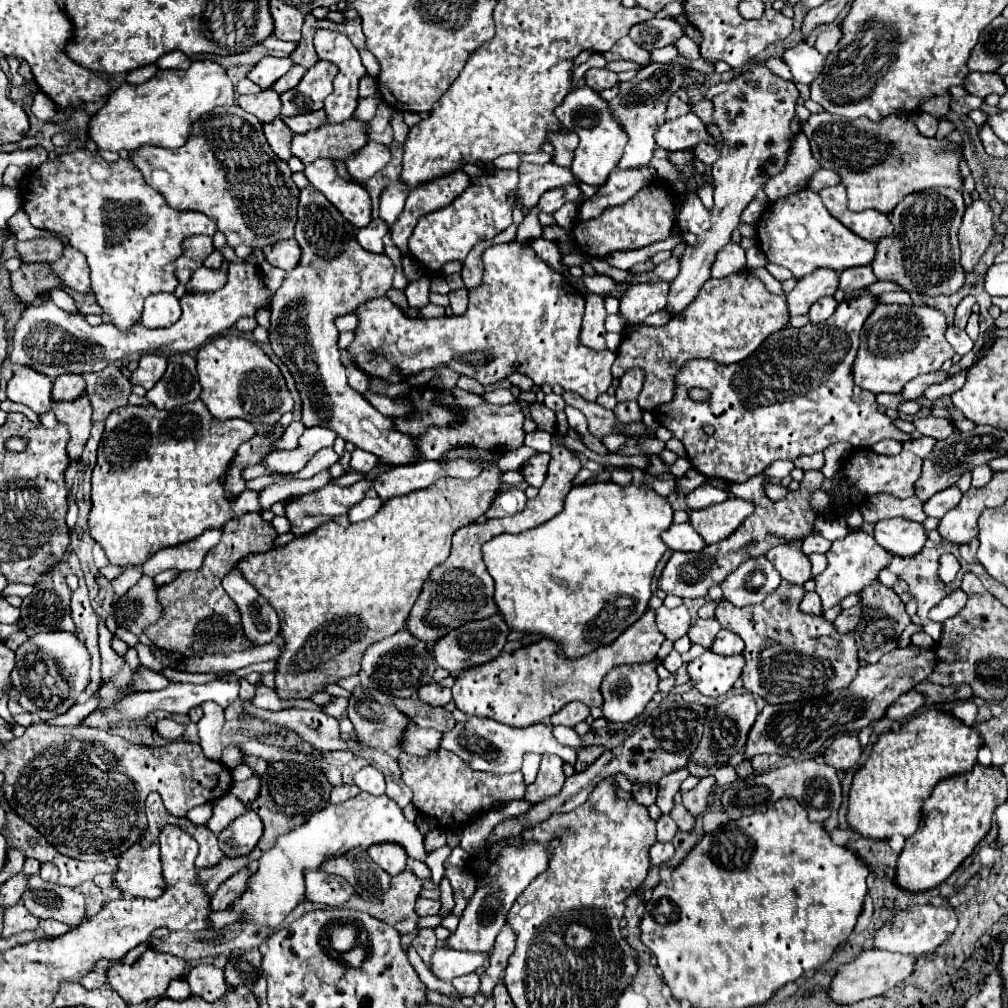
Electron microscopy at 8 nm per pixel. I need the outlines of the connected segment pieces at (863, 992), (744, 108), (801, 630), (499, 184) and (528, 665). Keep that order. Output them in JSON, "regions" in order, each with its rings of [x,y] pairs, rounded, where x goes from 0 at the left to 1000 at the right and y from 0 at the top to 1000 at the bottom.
{"regions":[[[[862,941],[852,945],[844,955],[832,959],[820,979],[820,987],[824,993],[832,997],[844,997],[854,991],[870,989],[888,979],[892,973],[900,971],[906,965],[908,959],[908,949],[906,947],[894,947],[894,945],[882,945],[882,943],[872,943],[872,941]]],[[[759,66],[729,76],[723,90],[707,96],[707,118],[717,132],[717,146],[715,156],[707,162],[709,201],[705,205],[705,227],[699,229],[699,233],[693,233],[691,241],[682,243],[676,253],[676,269],[666,281],[662,301],[662,307],[668,313],[676,311],[691,295],[697,281],[705,275],[705,263],[711,249],[725,239],[725,231],[731,227],[737,207],[747,199],[757,182],[779,166],[783,152],[781,136],[785,134],[783,124],[791,98],[793,90],[789,82],[777,80]]],[[[775,576],[759,598],[729,602],[723,596],[711,600],[709,612],[717,624],[725,624],[739,636],[739,662],[735,668],[737,682],[755,689],[761,697],[787,697],[803,691],[816,691],[828,684],[840,682],[852,664],[846,628],[830,628],[816,612],[793,606],[799,582]]],[[[489,168],[489,174],[469,176],[467,184],[449,197],[445,205],[434,207],[426,213],[420,213],[406,237],[408,253],[428,271],[436,271],[443,259],[459,259],[463,251],[479,237],[489,237],[493,231],[507,223],[507,201],[503,199],[505,191],[513,195],[515,172],[507,168]]],[[[646,604],[632,618],[628,618],[628,622],[624,622],[616,634],[608,636],[604,642],[594,642],[588,646],[588,650],[578,650],[576,654],[557,654],[557,650],[553,650],[553,638],[547,634],[537,634],[509,648],[499,646],[485,658],[455,666],[451,670],[451,680],[447,682],[449,695],[461,709],[485,711],[507,721],[539,717],[566,695],[596,701],[598,693],[594,680],[598,672],[612,660],[648,656],[658,636],[660,632],[654,628],[650,620],[650,606]]]]}

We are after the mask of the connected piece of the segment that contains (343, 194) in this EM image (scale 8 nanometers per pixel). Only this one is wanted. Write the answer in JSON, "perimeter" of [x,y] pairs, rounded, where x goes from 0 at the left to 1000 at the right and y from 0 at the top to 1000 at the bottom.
{"perimeter":[[[316,158],[303,166],[303,174],[352,225],[362,225],[368,219],[368,197],[360,184],[342,180],[334,174],[328,158]]]}

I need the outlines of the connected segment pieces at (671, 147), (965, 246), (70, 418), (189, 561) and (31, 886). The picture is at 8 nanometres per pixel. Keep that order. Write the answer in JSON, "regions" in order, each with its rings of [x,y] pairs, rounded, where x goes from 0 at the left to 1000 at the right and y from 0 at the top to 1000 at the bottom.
{"regions":[[[[678,114],[668,120],[660,120],[650,134],[650,140],[654,146],[662,150],[674,150],[674,148],[686,148],[691,142],[709,142],[709,138],[701,132],[699,122],[689,114]]],[[[969,197],[965,199],[951,225],[951,239],[953,239],[953,263],[957,269],[963,269],[973,253],[977,251],[979,243],[985,237],[985,209],[983,205]]],[[[80,392],[80,396],[72,396],[68,400],[57,400],[53,396],[53,410],[57,412],[57,418],[64,420],[68,424],[70,436],[66,439],[66,447],[70,457],[80,453],[80,447],[88,436],[90,430],[90,400],[86,392]]],[[[219,525],[203,527],[203,531],[197,531],[195,535],[191,535],[191,539],[156,547],[156,551],[152,551],[152,555],[148,555],[148,559],[142,559],[140,566],[148,572],[154,572],[156,568],[160,568],[164,564],[178,564],[178,566],[191,564],[193,566],[195,563],[199,563],[201,553],[205,551],[203,547],[213,543],[217,539],[217,535],[219,535]]],[[[37,866],[27,868],[27,882],[21,894],[37,912],[49,910],[68,920],[76,920],[84,912],[84,892],[78,882],[45,876]]]]}

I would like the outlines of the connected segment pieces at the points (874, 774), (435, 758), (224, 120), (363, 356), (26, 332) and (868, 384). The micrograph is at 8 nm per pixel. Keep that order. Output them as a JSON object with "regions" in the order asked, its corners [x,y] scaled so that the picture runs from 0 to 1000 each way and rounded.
{"regions":[[[[922,703],[918,707],[908,709],[906,713],[898,715],[892,725],[876,727],[864,743],[860,757],[848,765],[844,785],[842,785],[842,799],[840,799],[840,814],[846,824],[862,832],[882,832],[888,826],[896,830],[904,830],[910,824],[914,813],[914,801],[922,793],[926,781],[943,769],[959,767],[969,757],[969,745],[975,739],[973,729],[965,723],[947,713],[941,707]]],[[[436,743],[430,749],[410,751],[404,747],[396,749],[396,761],[400,775],[410,783],[410,799],[416,807],[432,811],[439,820],[455,822],[471,807],[481,807],[489,801],[491,795],[509,795],[517,793],[521,787],[519,767],[511,765],[505,769],[489,769],[481,765],[469,765],[465,759],[457,757],[453,749]]],[[[213,106],[213,110],[209,110],[207,114],[201,114],[195,122],[191,122],[191,130],[188,132],[186,142],[178,148],[144,144],[136,150],[128,150],[128,154],[130,160],[140,168],[144,180],[152,188],[156,188],[170,205],[178,209],[193,207],[215,217],[215,225],[223,231],[227,245],[245,243],[253,247],[271,243],[277,237],[291,235],[295,221],[297,186],[291,182],[285,162],[269,150],[257,118],[243,112],[239,106]]],[[[507,239],[499,243],[489,243],[481,247],[479,263],[479,279],[475,285],[465,289],[465,303],[459,313],[434,316],[406,314],[384,295],[366,297],[366,301],[358,301],[358,305],[354,305],[352,309],[356,316],[356,322],[350,328],[352,336],[344,344],[344,350],[348,352],[350,360],[368,376],[382,376],[382,380],[388,382],[404,378],[406,374],[422,366],[443,362],[455,372],[473,376],[481,384],[501,376],[509,368],[517,368],[525,372],[531,378],[531,382],[557,382],[563,388],[578,392],[582,398],[590,398],[596,390],[600,390],[608,378],[606,362],[612,352],[604,346],[592,350],[576,340],[574,330],[580,305],[578,293],[572,287],[568,287],[557,271],[543,265],[523,241]]],[[[227,261],[225,265],[225,281],[211,291],[184,291],[180,295],[182,313],[172,324],[164,326],[146,326],[140,320],[134,320],[128,328],[116,328],[112,320],[100,320],[98,324],[90,324],[80,311],[68,313],[59,307],[53,299],[43,299],[41,303],[29,303],[15,326],[11,358],[17,362],[33,364],[39,370],[55,376],[63,370],[92,370],[100,368],[116,356],[122,354],[138,354],[144,350],[162,348],[193,348],[203,342],[211,332],[219,332],[239,314],[253,314],[255,307],[269,303],[269,289],[259,279],[255,265],[245,261]]],[[[870,303],[854,326],[854,342],[846,360],[846,378],[864,390],[892,390],[900,378],[910,372],[932,368],[938,356],[945,354],[945,344],[938,336],[938,313],[922,303]]]]}

